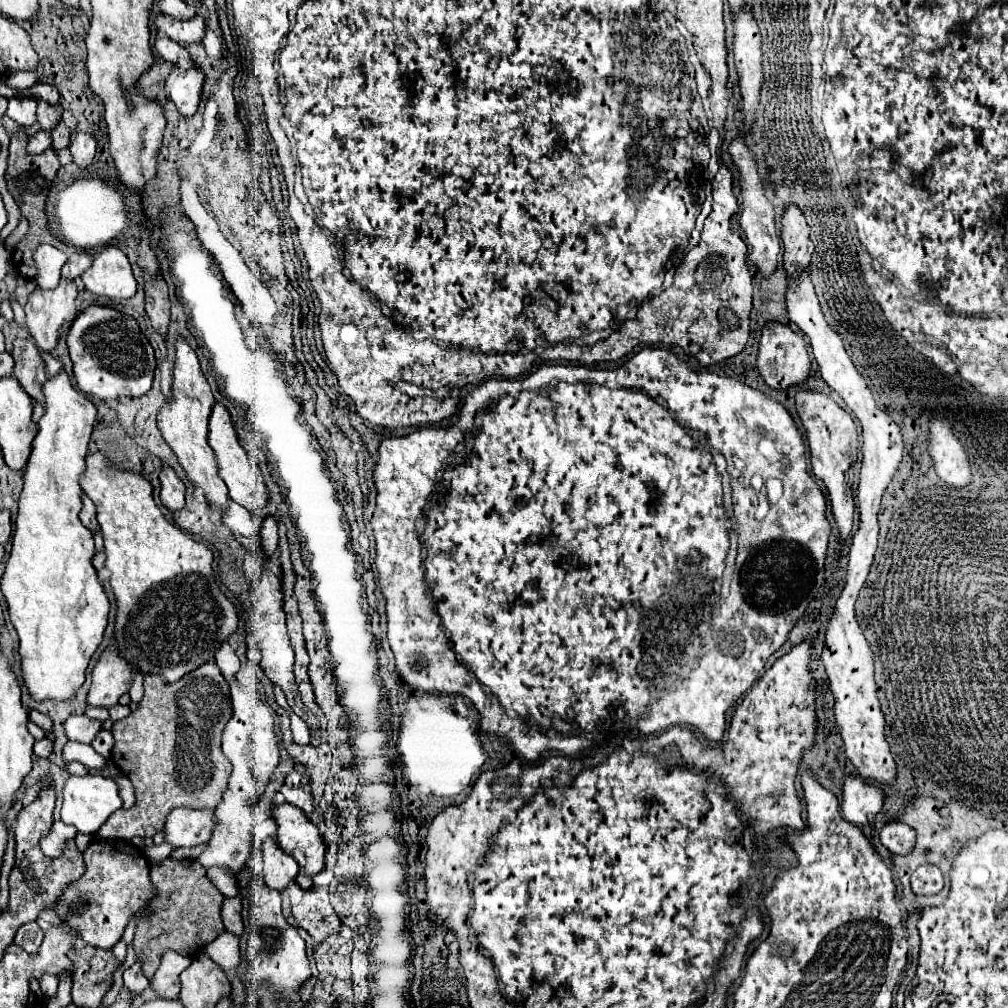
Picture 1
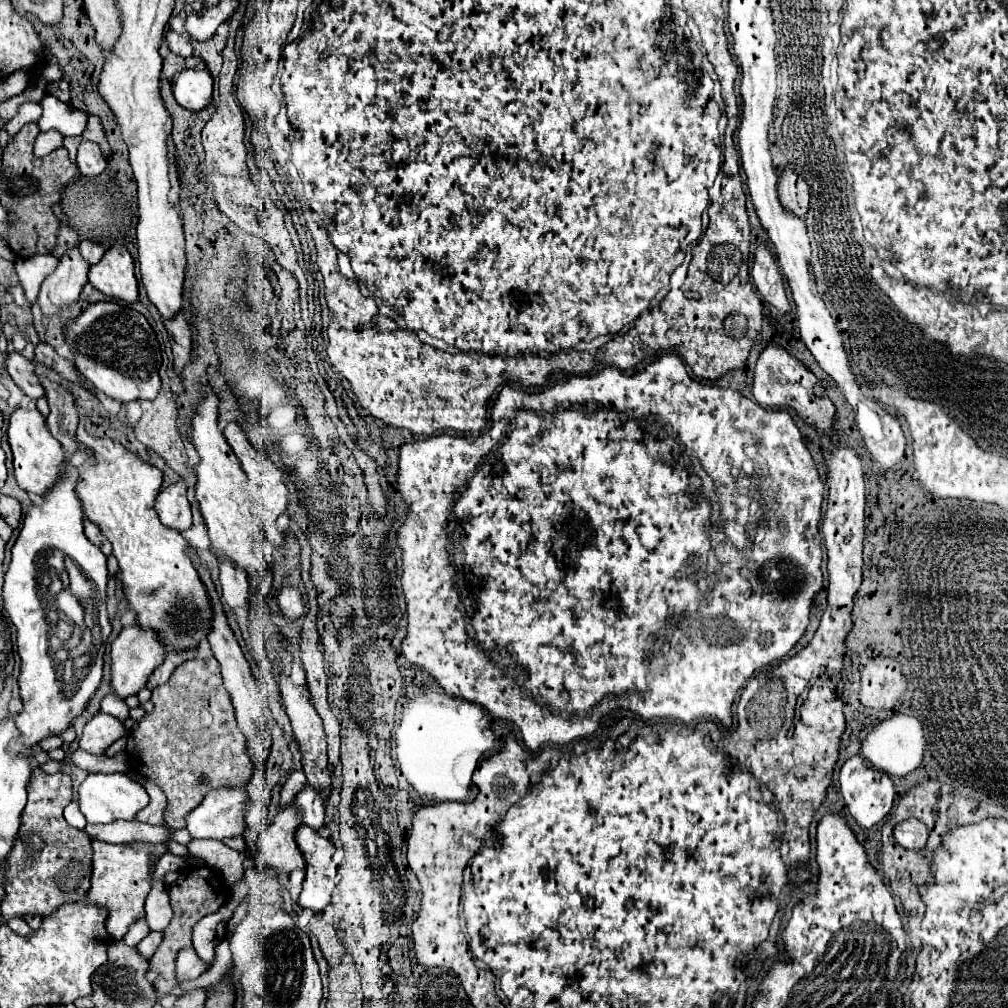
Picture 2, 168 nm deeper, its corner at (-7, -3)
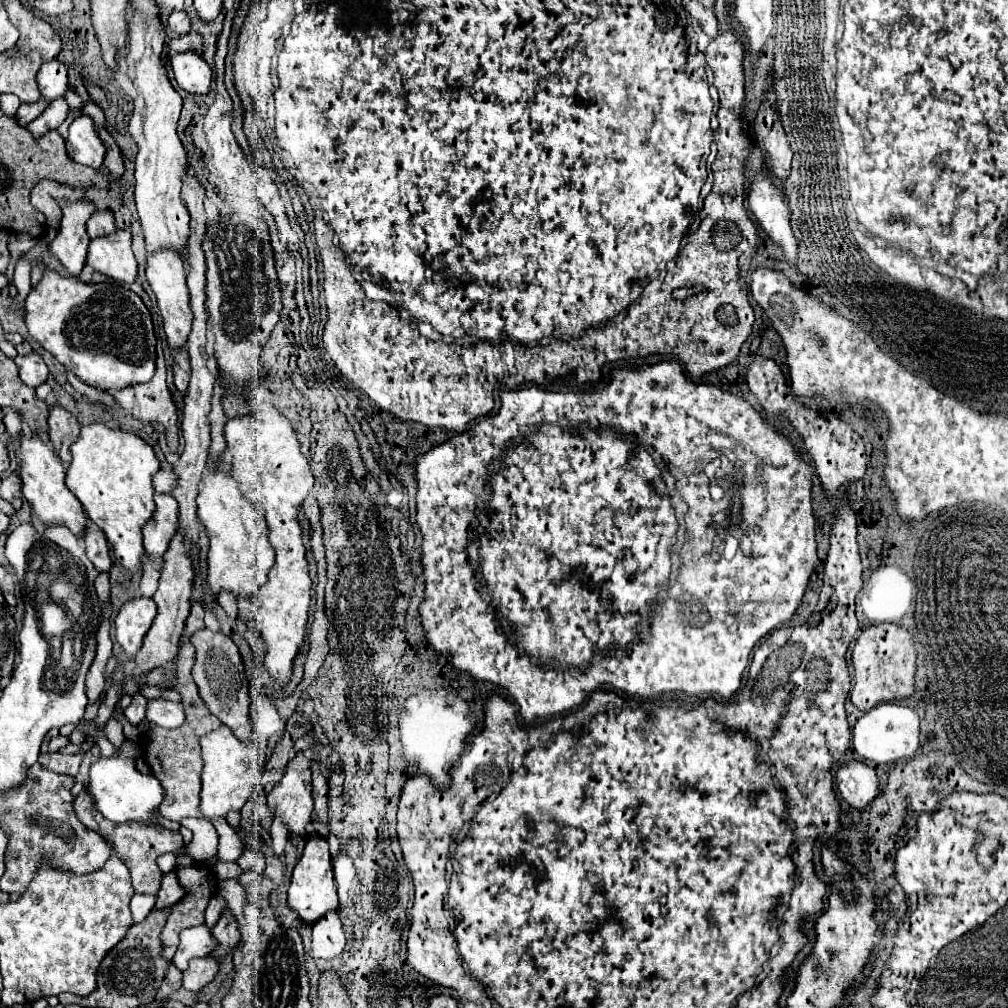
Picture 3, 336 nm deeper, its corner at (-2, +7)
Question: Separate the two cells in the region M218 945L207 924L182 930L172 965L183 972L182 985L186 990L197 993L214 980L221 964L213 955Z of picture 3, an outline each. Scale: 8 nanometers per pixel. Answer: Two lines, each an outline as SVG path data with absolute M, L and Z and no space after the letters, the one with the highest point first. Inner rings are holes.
M207 924L186 928L180 933L178 950L172 958L172 965L184 972L189 966L189 961L195 957L207 956L217 949L219 942L213 936L212 930Z
M213 953L190 959L187 970L183 972L183 987L195 993L202 990L214 980L220 970L220 962Z

